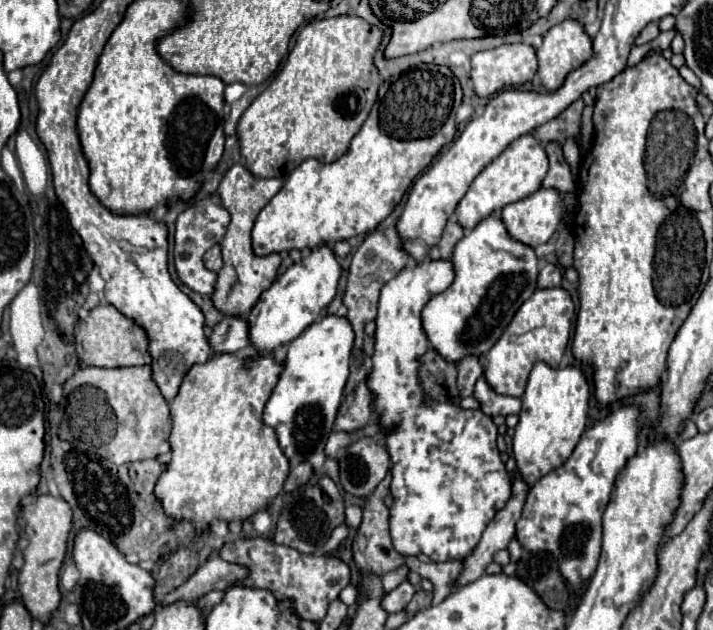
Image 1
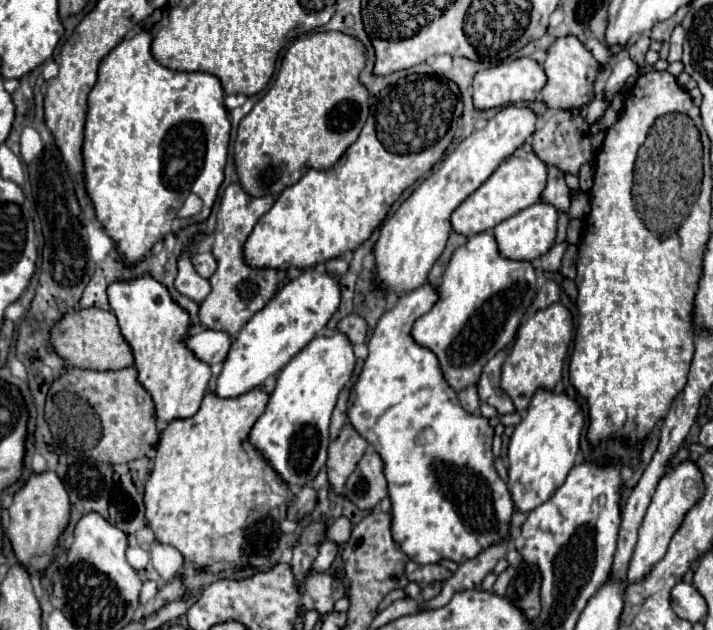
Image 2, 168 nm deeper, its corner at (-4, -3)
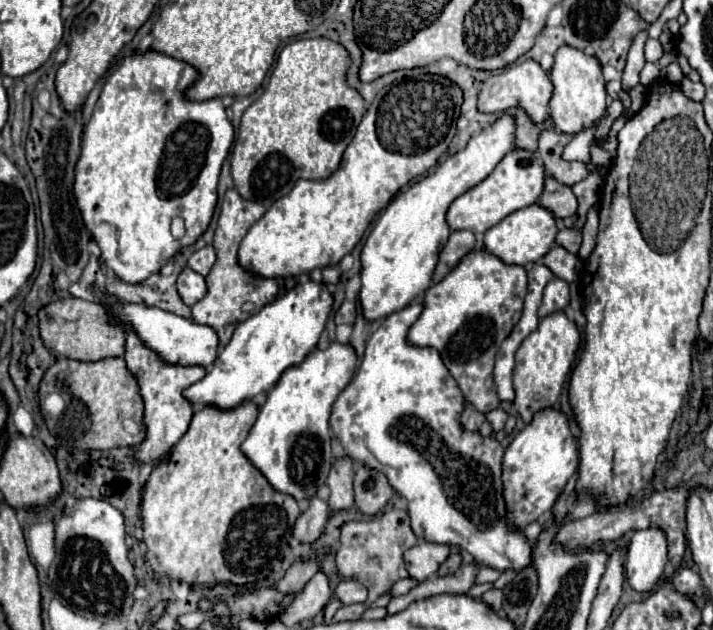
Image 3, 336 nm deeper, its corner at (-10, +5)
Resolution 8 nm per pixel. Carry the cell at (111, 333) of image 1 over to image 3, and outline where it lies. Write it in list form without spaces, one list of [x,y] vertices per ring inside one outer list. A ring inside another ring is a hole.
[[[74,296],[46,304],[40,312],[40,336],[44,344],[66,358],[96,362],[104,358],[120,358],[126,352],[126,330],[114,322],[114,316],[98,302],[78,300]]]

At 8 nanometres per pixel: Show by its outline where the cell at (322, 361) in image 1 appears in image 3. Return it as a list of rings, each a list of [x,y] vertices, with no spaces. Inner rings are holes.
[[[332,342],[326,350],[314,348],[300,364],[290,366],[278,384],[268,392],[258,420],[248,438],[242,442],[242,452],[268,478],[268,482],[298,498],[312,498],[326,482],[332,450],[330,450],[330,412],[338,394],[346,388],[356,370],[356,352],[350,344]]]

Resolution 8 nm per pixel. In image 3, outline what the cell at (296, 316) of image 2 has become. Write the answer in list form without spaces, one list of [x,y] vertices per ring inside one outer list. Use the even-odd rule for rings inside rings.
[[[308,280],[294,286],[284,296],[266,304],[258,314],[238,324],[232,340],[208,368],[208,374],[188,386],[184,396],[192,404],[214,404],[226,410],[254,398],[258,392],[272,390],[288,366],[300,364],[306,354],[316,348],[332,304],[332,292],[324,282]]]

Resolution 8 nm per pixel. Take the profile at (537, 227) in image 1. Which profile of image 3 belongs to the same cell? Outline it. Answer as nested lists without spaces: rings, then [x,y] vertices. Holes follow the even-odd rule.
[[[532,204],[528,208],[512,212],[502,222],[498,222],[496,226],[492,226],[484,234],[484,246],[486,246],[486,250],[490,250],[492,254],[496,254],[506,264],[526,266],[530,262],[536,262],[538,258],[546,256],[546,252],[556,242],[556,234],[558,234],[556,216],[548,208],[542,208],[540,204]]]

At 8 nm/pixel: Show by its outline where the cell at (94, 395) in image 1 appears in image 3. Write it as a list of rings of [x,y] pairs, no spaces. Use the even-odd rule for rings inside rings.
[[[58,358],[44,374],[42,392],[58,392],[66,400],[66,410],[54,426],[54,436],[62,446],[80,450],[112,450],[122,446],[138,446],[146,438],[144,426],[144,404],[140,396],[140,386],[134,374],[126,368],[124,358],[104,358],[98,362],[80,362],[70,358]]]

